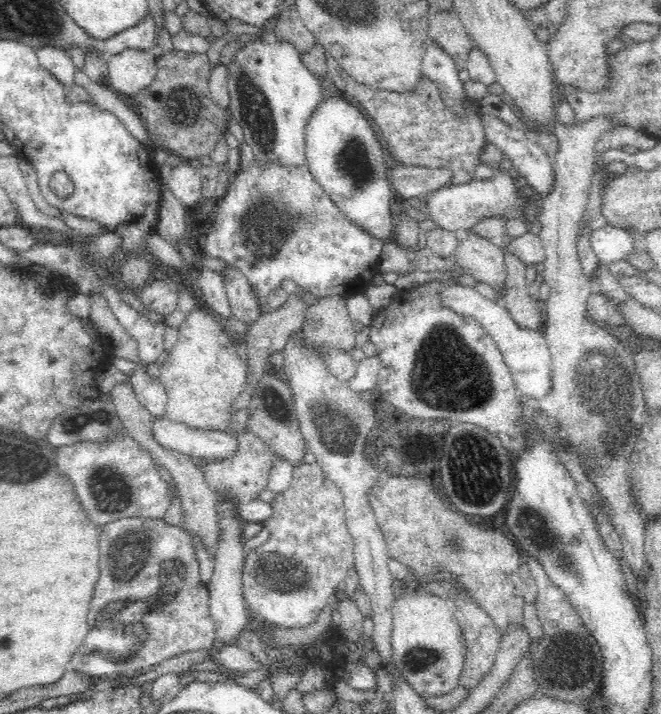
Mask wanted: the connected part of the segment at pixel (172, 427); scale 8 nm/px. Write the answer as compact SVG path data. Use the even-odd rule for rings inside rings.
M154 417L151 433L160 446L191 458L224 460L238 448L237 438L229 432L190 428L168 417Z

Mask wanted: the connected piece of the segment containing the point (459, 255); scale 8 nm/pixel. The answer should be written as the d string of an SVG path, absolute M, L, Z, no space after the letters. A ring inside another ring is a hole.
M473 229L468 230L459 236L455 257L463 274L472 276L478 283L484 282L493 289L505 286L505 254L501 246L497 245L497 241L482 238L475 234Z

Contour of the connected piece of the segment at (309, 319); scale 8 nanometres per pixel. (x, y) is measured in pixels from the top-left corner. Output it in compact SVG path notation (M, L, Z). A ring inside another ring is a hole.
M340 295L319 297L319 301L310 305L306 310L306 314L304 314L302 328L304 337L324 349L332 347L333 349L352 351L357 333L348 312L346 300L347 297Z

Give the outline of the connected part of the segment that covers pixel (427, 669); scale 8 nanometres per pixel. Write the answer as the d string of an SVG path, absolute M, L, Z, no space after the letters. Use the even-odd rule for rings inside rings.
M419 586L413 596L398 590L393 610L392 646L395 666L423 697L444 696L459 684L464 669L465 637L448 602Z

